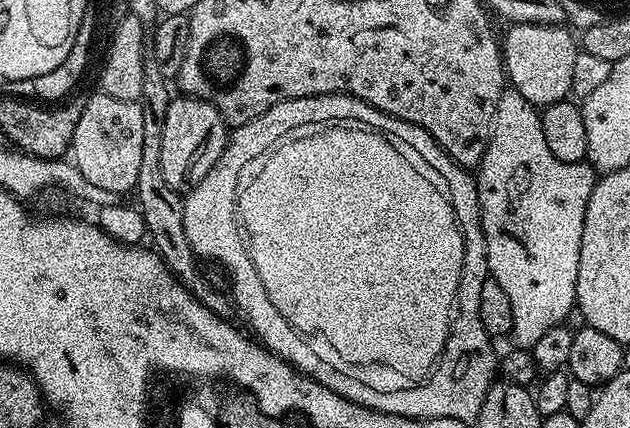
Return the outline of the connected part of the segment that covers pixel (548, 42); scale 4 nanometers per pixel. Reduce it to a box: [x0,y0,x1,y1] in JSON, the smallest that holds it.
[502,23,578,108]

